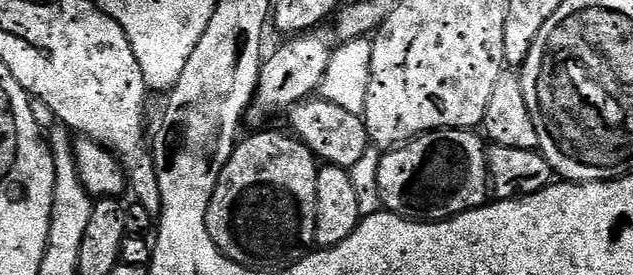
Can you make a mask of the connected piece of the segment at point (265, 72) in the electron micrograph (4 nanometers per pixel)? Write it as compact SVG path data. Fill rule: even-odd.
M304 33L288 38L284 42L287 44L280 51L275 51L272 55L270 52L264 58L254 100L245 114L247 123L259 123L266 115L271 115L274 111L286 112L295 104L312 98L318 92L325 69L329 69L333 50L332 40L330 38L327 40L325 36L319 34Z

